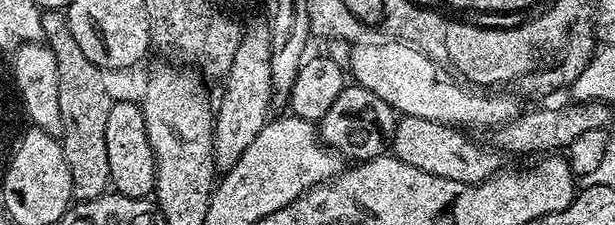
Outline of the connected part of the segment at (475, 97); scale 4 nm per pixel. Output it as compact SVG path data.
M397 40L353 44L350 49L350 77L355 84L366 87L366 91L374 91L374 95L395 109L397 114L434 119L443 125L495 130L518 113L515 99L504 93L508 91L488 91L485 97L480 91L467 93L463 89L465 86L443 64L432 62L415 47Z

